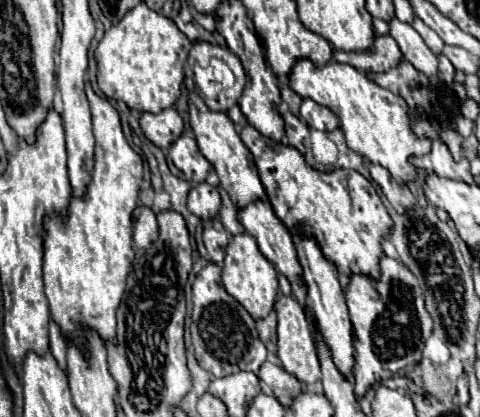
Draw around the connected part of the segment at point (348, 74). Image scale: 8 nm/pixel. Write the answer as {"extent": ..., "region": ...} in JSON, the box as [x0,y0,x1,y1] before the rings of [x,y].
{"extent":[288,59,432,183],"region":[[[298,59],[288,75],[288,87],[296,95],[310,97],[336,113],[348,147],[368,161],[386,167],[398,183],[406,183],[414,177],[414,167],[408,163],[408,157],[430,151],[432,143],[428,139],[418,139],[410,131],[410,123],[416,121],[416,117],[408,113],[408,105],[388,89],[378,87],[352,65],[330,61],[324,67],[316,67],[310,59]]]}

